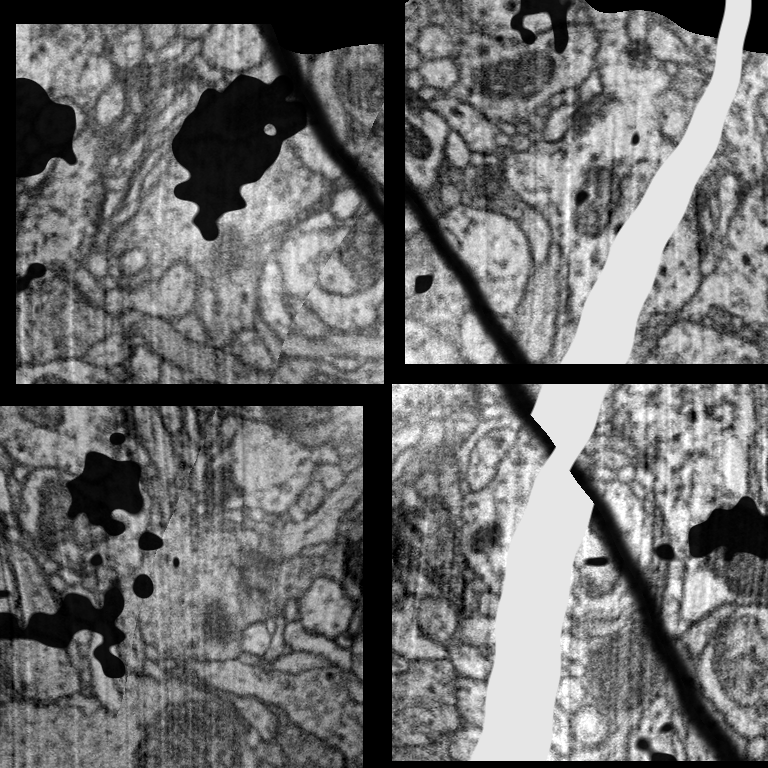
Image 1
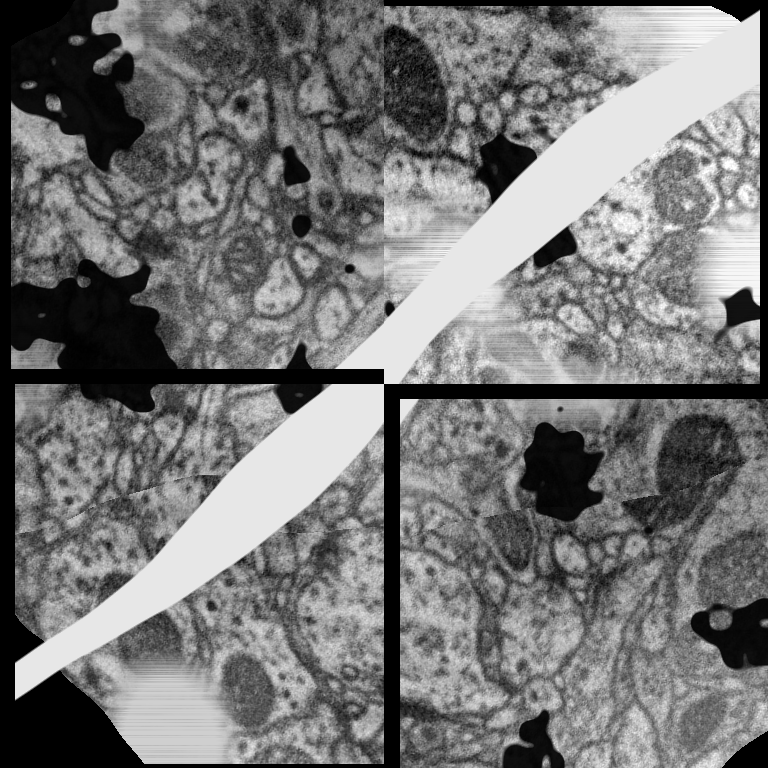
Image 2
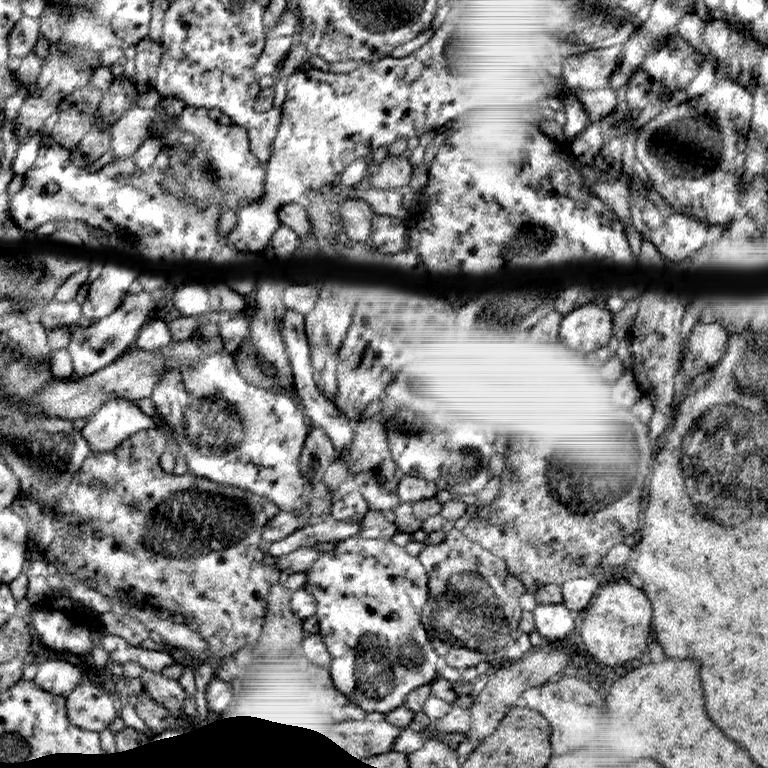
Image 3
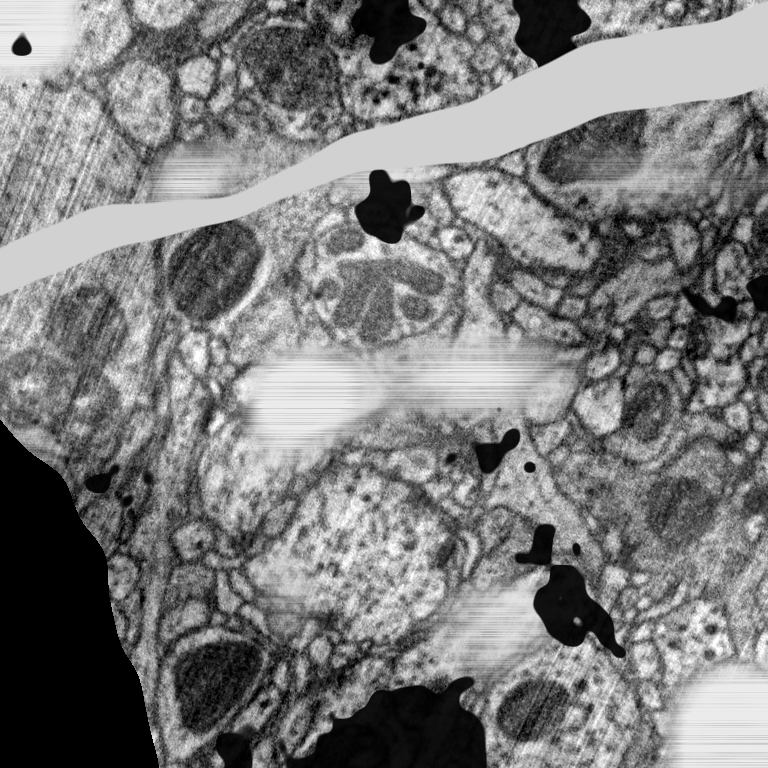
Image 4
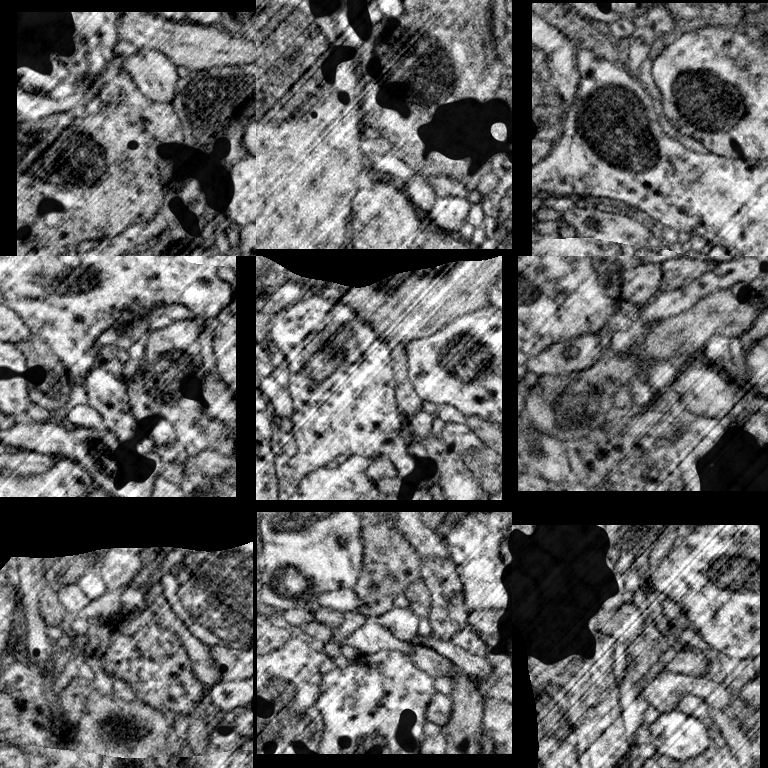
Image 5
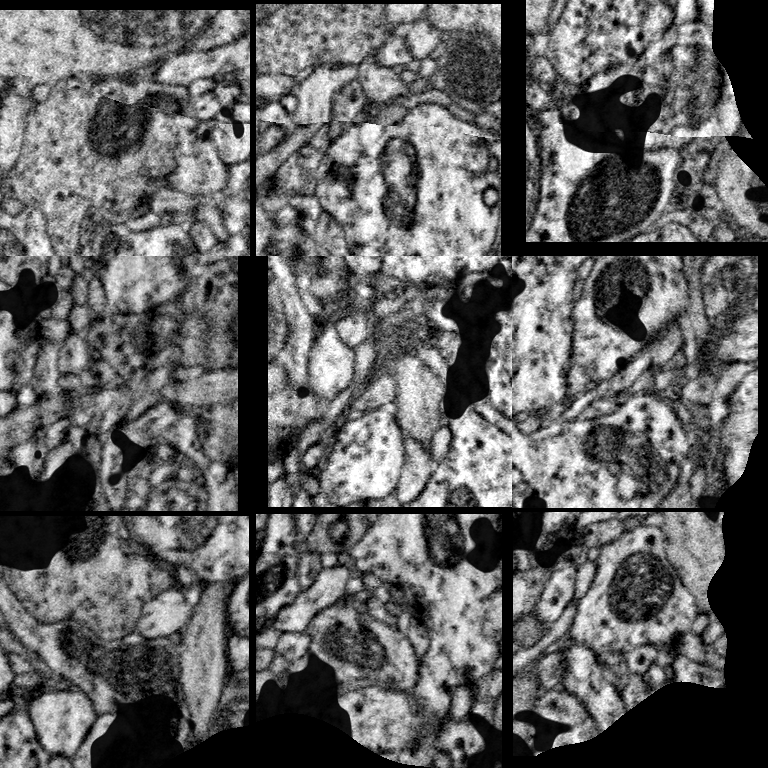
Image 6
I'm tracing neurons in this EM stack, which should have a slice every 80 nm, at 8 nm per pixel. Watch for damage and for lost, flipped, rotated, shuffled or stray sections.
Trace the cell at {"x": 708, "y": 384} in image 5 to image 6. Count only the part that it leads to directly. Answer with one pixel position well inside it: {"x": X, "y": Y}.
{"x": 331, "y": 367}

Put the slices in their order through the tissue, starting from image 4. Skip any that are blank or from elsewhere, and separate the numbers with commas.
4, 2, 3, 5, 6, 1

